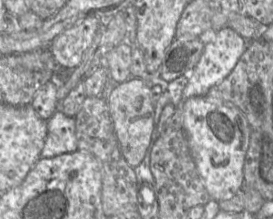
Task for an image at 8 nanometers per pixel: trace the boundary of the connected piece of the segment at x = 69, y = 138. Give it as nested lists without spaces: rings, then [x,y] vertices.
[[[56,110],[47,120],[47,136],[40,157],[52,158],[78,150],[75,120]]]

